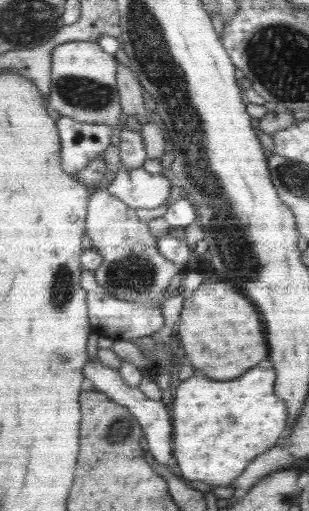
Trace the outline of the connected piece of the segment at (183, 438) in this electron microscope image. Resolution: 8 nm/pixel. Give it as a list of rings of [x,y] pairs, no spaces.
[[[254,367],[238,379],[210,381],[194,375],[175,383],[169,407],[174,422],[173,456],[184,481],[230,486],[252,459],[278,444],[287,429],[288,412],[284,401],[274,395],[274,381],[272,367]]]

